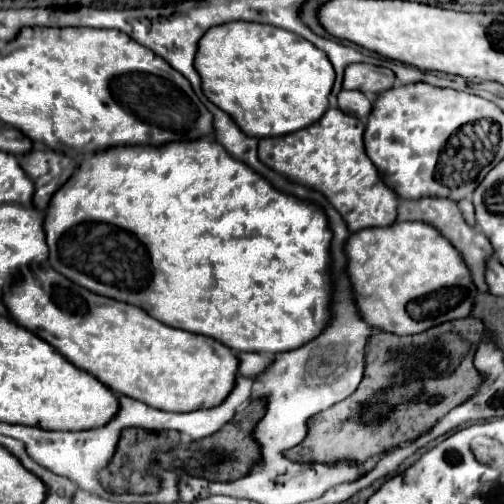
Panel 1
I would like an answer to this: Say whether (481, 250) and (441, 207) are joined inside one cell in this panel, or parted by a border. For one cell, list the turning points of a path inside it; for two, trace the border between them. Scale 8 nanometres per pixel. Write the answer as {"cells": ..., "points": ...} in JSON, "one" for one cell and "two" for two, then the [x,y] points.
{"cells":"one","points":[[463,244]]}

